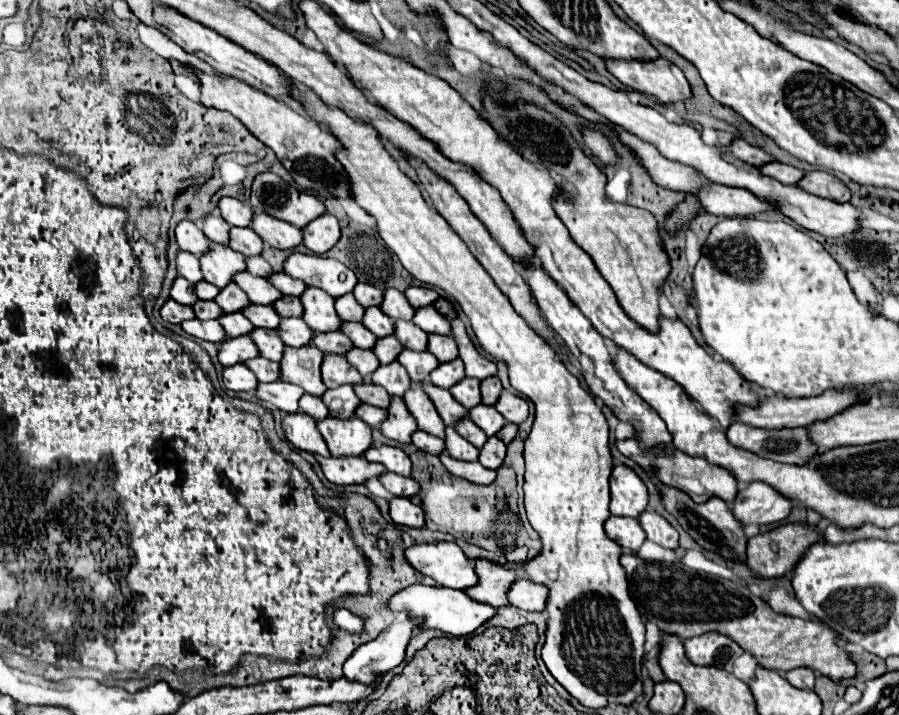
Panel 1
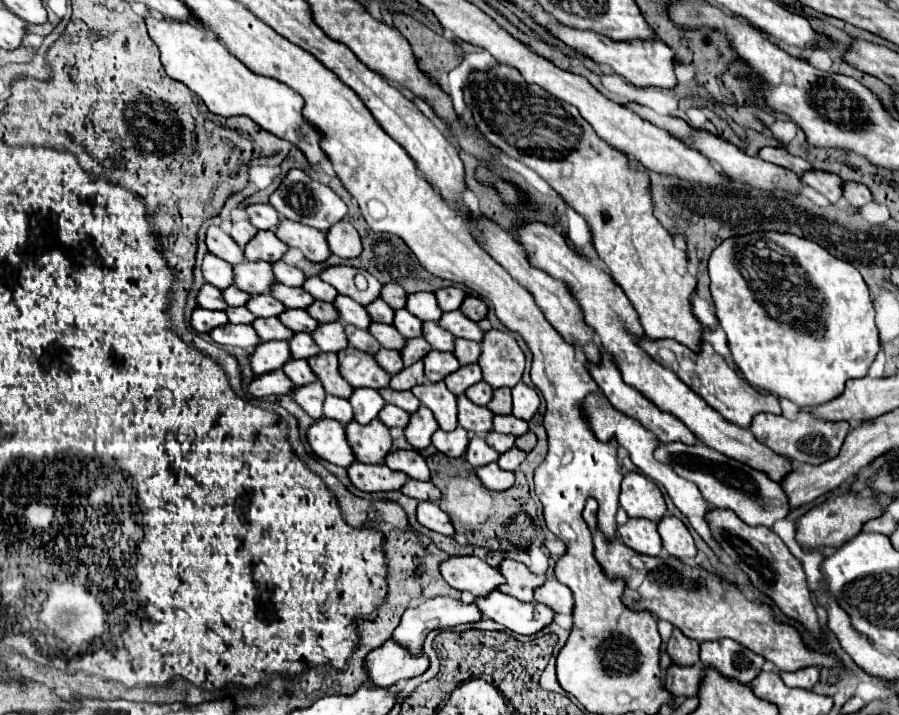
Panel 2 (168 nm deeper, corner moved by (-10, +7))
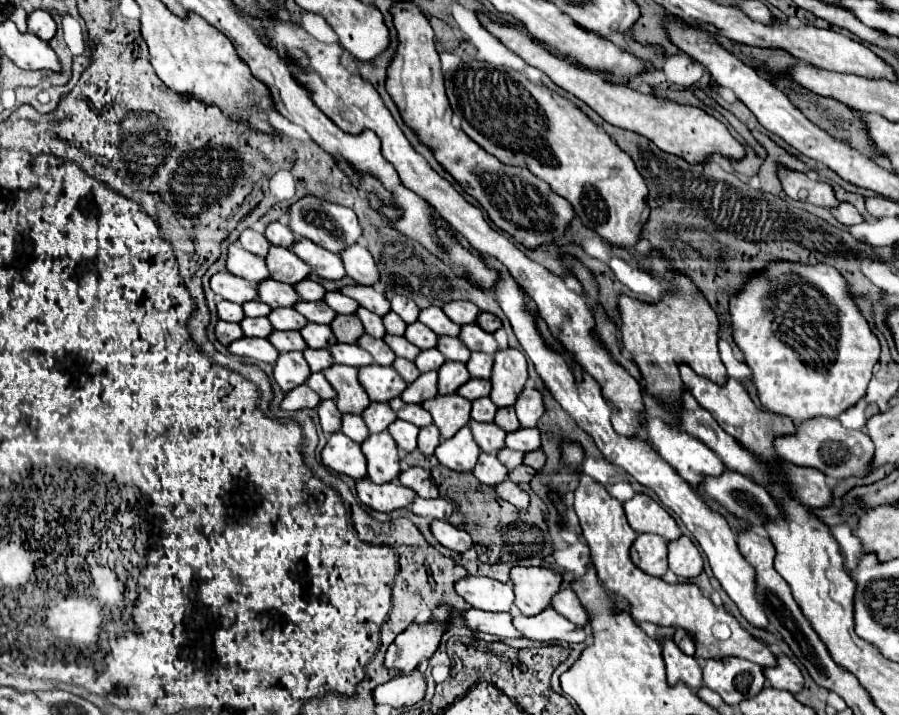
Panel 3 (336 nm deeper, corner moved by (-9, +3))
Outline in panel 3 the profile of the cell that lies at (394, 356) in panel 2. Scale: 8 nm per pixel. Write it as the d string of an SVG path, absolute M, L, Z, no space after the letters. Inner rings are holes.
M397 357L397 359L393 361L393 369L395 369L407 383L413 383L413 381L419 377L419 371L417 371L417 367L413 365L413 361L407 361L407 359L401 359L401 357Z

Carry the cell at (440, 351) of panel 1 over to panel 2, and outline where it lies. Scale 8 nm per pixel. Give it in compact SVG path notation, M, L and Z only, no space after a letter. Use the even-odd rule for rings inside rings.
M456 339L456 349L454 349L454 355L456 359L460 361L460 365L472 365L472 363L478 363L478 357L480 357L482 349L476 341L466 341L466 339Z

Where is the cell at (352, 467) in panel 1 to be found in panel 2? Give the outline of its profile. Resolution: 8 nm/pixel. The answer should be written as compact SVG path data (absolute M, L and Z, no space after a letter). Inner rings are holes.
M354 461L354 465L348 467L348 477L364 493L400 491L408 481L406 473L392 471L386 465L362 465L360 461Z

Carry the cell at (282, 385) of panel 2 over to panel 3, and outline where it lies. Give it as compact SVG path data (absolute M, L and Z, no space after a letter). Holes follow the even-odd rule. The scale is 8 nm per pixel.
M297 385L291 391L285 393L283 401L281 401L281 409L283 411L299 411L305 407L317 407L317 393L313 393L307 385Z

